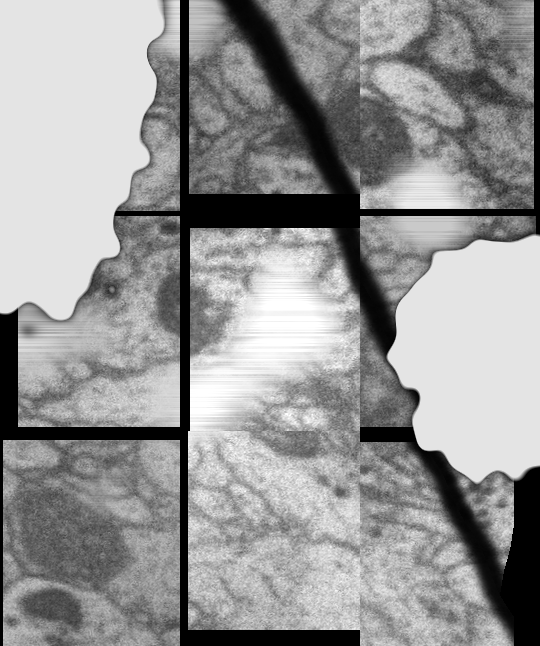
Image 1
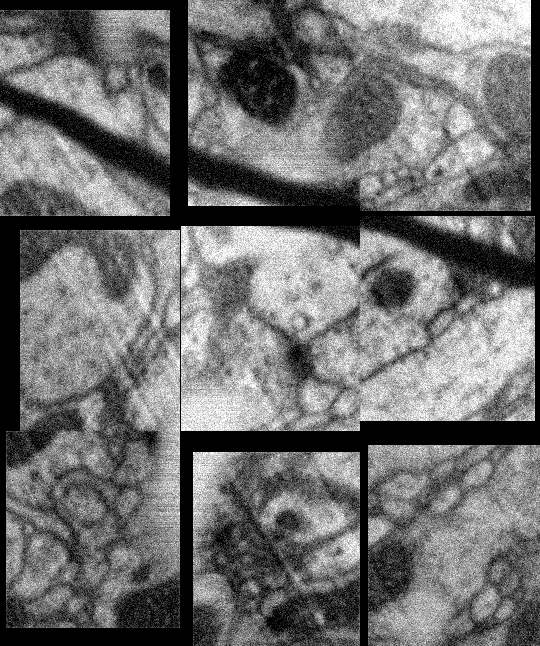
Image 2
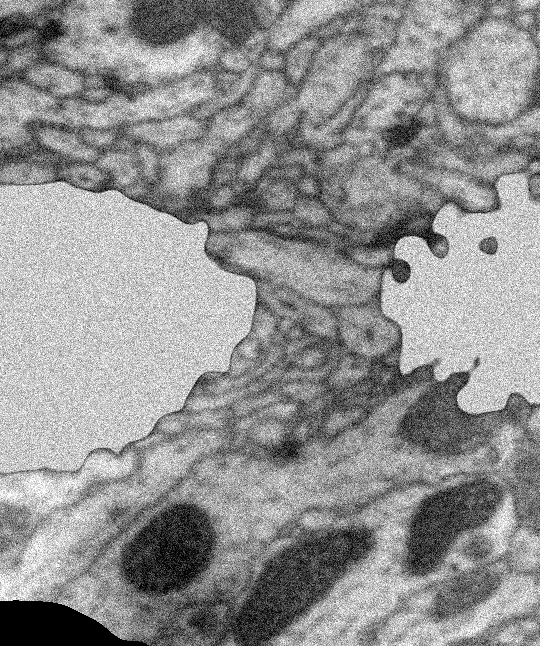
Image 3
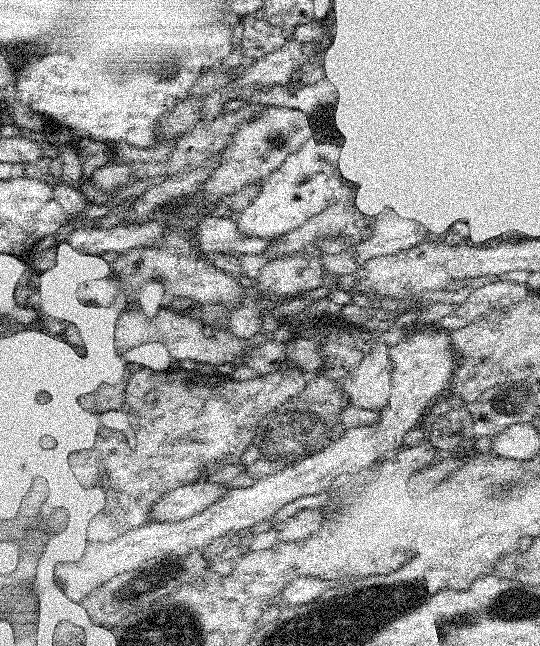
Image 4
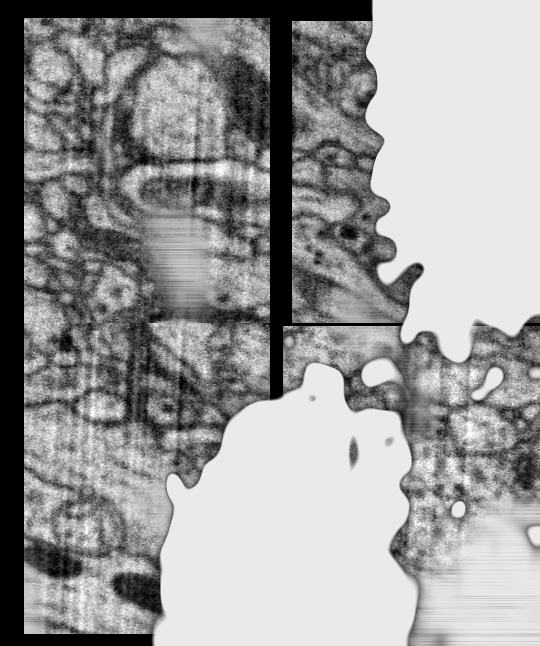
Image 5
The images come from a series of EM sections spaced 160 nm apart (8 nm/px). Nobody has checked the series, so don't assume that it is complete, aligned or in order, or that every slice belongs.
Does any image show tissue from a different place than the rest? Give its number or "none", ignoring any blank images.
2

